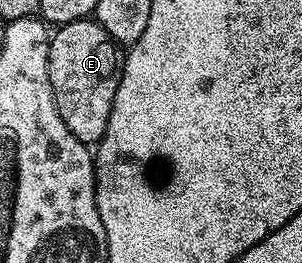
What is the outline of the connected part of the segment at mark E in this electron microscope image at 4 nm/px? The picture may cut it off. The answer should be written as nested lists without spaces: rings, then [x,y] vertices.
[[[93,18],[77,19],[71,23],[61,24],[50,36],[48,49],[48,81],[52,85],[52,97],[64,125],[81,143],[97,145],[108,129],[108,117],[112,113],[112,101],[116,101],[116,89],[120,85],[123,48]]]

